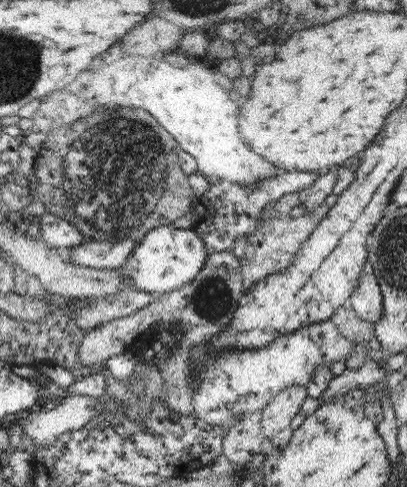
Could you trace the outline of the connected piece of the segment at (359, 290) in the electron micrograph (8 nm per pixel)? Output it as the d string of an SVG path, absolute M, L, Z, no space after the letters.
M366 269L358 279L358 284L347 299L347 303L361 320L374 324L380 320L383 310L382 293L376 275L371 269Z

